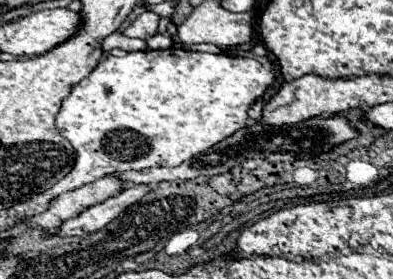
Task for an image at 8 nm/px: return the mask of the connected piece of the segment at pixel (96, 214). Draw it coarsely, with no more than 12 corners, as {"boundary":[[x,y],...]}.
{"boundary":[[127,188],[61,222],[59,236],[85,236],[105,228],[149,192]]}

